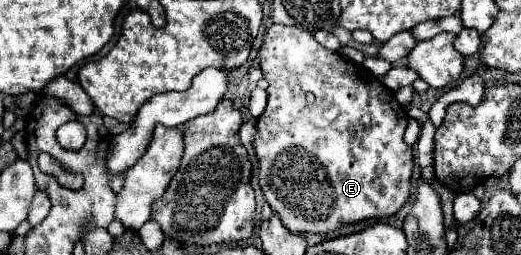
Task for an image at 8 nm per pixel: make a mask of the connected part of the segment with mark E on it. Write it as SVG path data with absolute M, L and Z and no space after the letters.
M271 25L259 53L261 53L263 77L269 81L267 109L257 119L259 133L253 141L257 157L259 157L259 185L263 189L267 203L271 205L273 211L277 211L281 215L281 221L287 225L287 229L291 229L293 233L321 233L321 235L325 235L325 233L339 229L341 225L347 225L347 223L355 223L355 221L363 221L363 219L379 219L379 217L389 217L389 215L397 213L409 197L409 179L411 179L411 169L413 169L413 149L403 141L403 131L407 127L407 115L403 113L403 107L395 101L393 91L387 89L379 81L379 77L375 77L375 75L373 75L373 81L371 81L371 75L367 73L367 69L363 69L363 65L345 61L339 53L327 51L325 47L321 47L309 31L305 31L303 27L297 27L297 25L293 25L293 27Z

